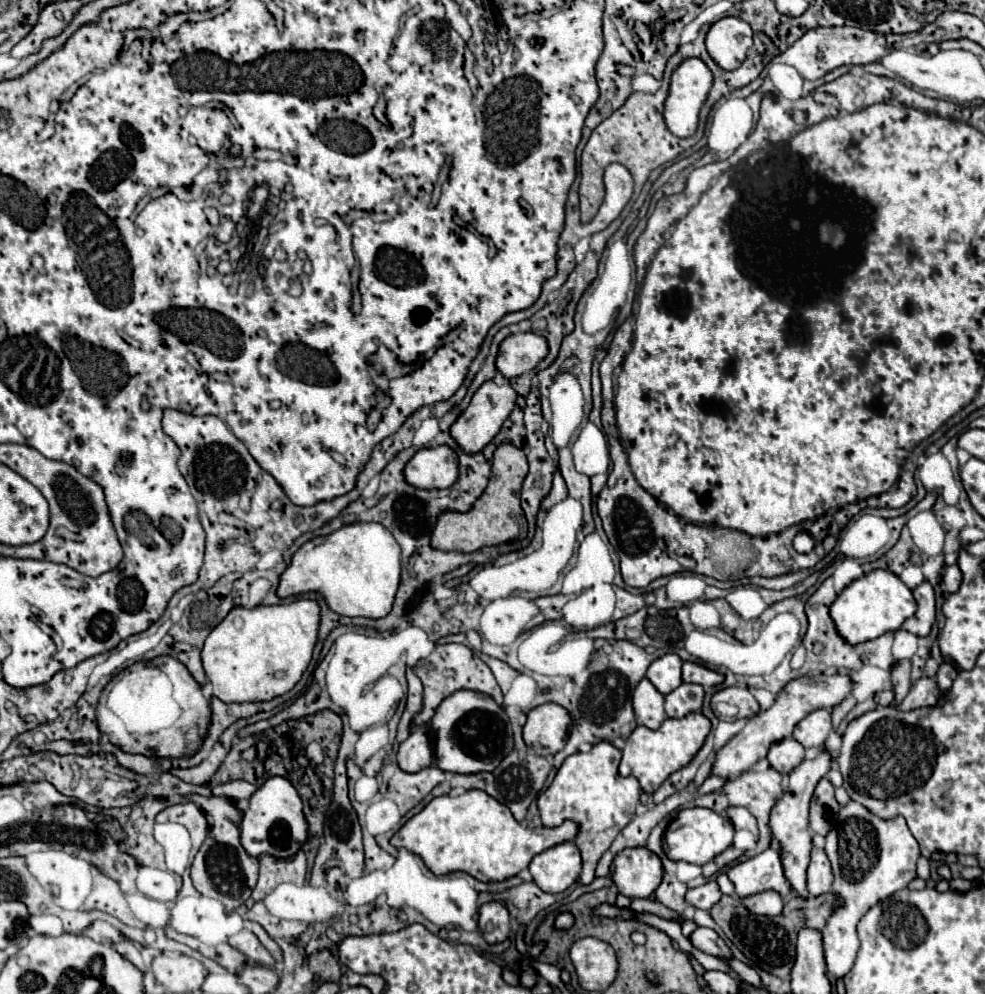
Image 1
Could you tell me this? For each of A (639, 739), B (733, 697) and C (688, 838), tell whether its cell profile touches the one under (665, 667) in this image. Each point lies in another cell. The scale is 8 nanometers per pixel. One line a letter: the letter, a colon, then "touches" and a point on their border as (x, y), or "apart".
A: apart
B: apart
C: apart

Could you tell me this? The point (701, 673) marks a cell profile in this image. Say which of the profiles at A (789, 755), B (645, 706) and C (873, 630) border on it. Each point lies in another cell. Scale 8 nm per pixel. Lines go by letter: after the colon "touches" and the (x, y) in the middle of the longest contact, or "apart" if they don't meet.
A: apart
B: apart
C: apart

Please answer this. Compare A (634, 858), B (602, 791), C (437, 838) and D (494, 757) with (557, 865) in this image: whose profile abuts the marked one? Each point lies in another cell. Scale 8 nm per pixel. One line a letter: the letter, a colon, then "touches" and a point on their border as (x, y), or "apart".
A: apart
B: touches (581, 858)
C: touches (547, 849)
D: apart

